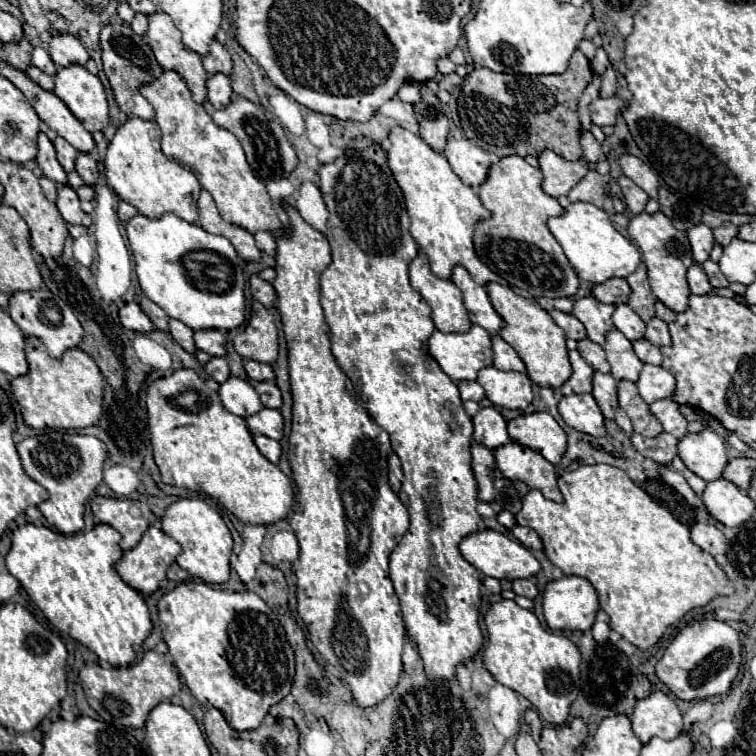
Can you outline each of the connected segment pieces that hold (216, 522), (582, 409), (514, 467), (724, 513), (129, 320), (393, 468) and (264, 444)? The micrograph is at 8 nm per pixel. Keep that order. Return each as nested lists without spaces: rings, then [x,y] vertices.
[[[179,499],[171,503],[161,519],[161,529],[183,547],[181,555],[176,558],[176,563],[179,563],[185,571],[213,585],[225,583],[229,579],[231,571],[229,557],[233,553],[231,531],[223,521],[223,517],[209,503],[205,503],[203,499]]]
[[[591,393],[565,395],[559,401],[559,413],[569,427],[573,427],[581,433],[587,433],[587,435],[593,435],[593,437],[605,435],[603,415],[601,415]]]
[[[515,441],[501,445],[493,453],[497,467],[507,479],[519,479],[531,489],[539,489],[551,501],[563,501],[557,489],[555,467],[541,453]]]
[[[715,479],[707,483],[701,501],[707,511],[727,527],[739,527],[751,517],[755,509],[755,503],[747,497],[747,493],[727,479]]]
[[[127,301],[119,307],[119,319],[123,323],[125,329],[137,331],[137,333],[149,333],[153,331],[153,323],[149,321],[149,317],[141,311],[137,301]]]
[[[397,455],[389,457],[389,485],[395,493],[399,493],[401,489],[401,479],[403,479],[403,471],[401,471],[401,461]]]
[[[255,435],[253,437],[253,441],[255,441],[255,445],[257,445],[257,449],[261,451],[261,455],[263,457],[267,457],[271,463],[279,463],[279,457],[281,457],[281,447],[279,447],[279,443],[275,441],[275,439],[271,439],[271,437],[263,437],[263,435]]]

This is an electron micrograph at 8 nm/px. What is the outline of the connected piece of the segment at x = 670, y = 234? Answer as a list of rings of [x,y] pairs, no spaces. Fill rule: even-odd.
[[[639,213],[635,217],[631,217],[629,227],[627,227],[631,239],[639,245],[641,255],[643,255],[643,263],[647,265],[647,277],[649,277],[649,285],[655,293],[655,297],[665,303],[671,311],[679,313],[687,309],[687,299],[689,299],[689,287],[687,287],[687,279],[685,273],[689,269],[689,265],[693,265],[693,257],[691,257],[691,247],[687,241],[687,233],[685,231],[677,231],[673,227],[673,223],[661,213]]]

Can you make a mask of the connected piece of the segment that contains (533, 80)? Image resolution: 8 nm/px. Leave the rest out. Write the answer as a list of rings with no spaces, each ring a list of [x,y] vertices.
[[[581,51],[573,53],[567,71],[561,75],[515,75],[475,67],[465,77],[465,85],[457,99],[461,127],[467,139],[499,157],[537,157],[545,149],[551,149],[567,161],[577,161],[581,159],[577,101],[589,85],[591,75],[589,59]]]

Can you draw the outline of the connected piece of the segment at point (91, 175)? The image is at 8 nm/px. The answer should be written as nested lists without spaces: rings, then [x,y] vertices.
[[[79,153],[77,155],[77,173],[85,181],[85,185],[95,185],[99,171],[97,171],[97,161],[89,153]]]

